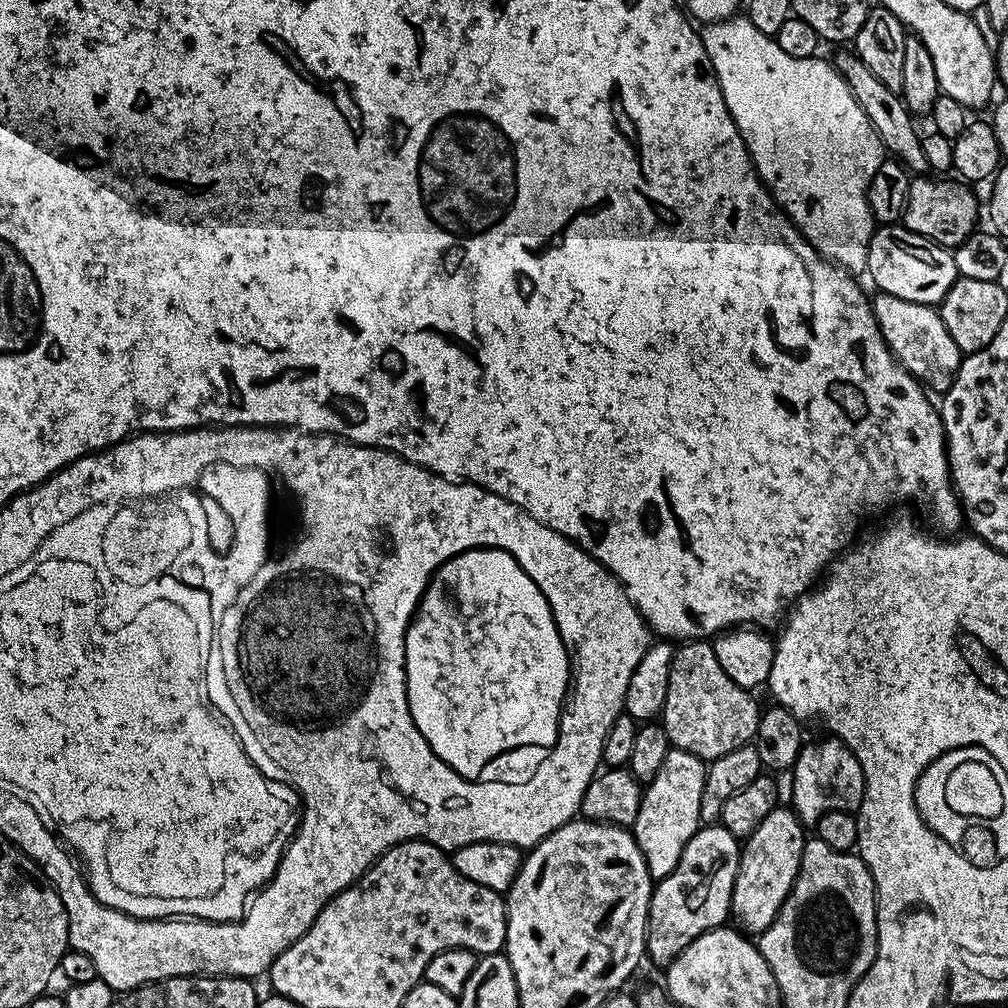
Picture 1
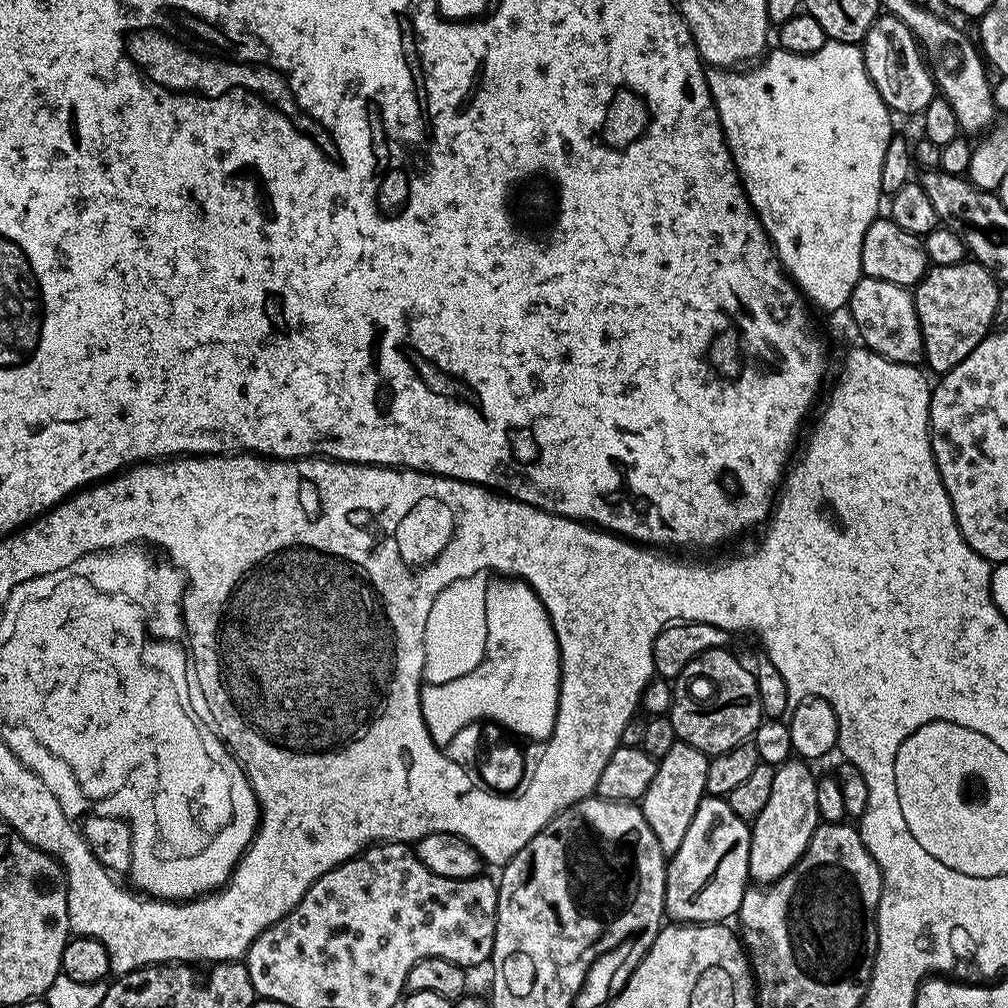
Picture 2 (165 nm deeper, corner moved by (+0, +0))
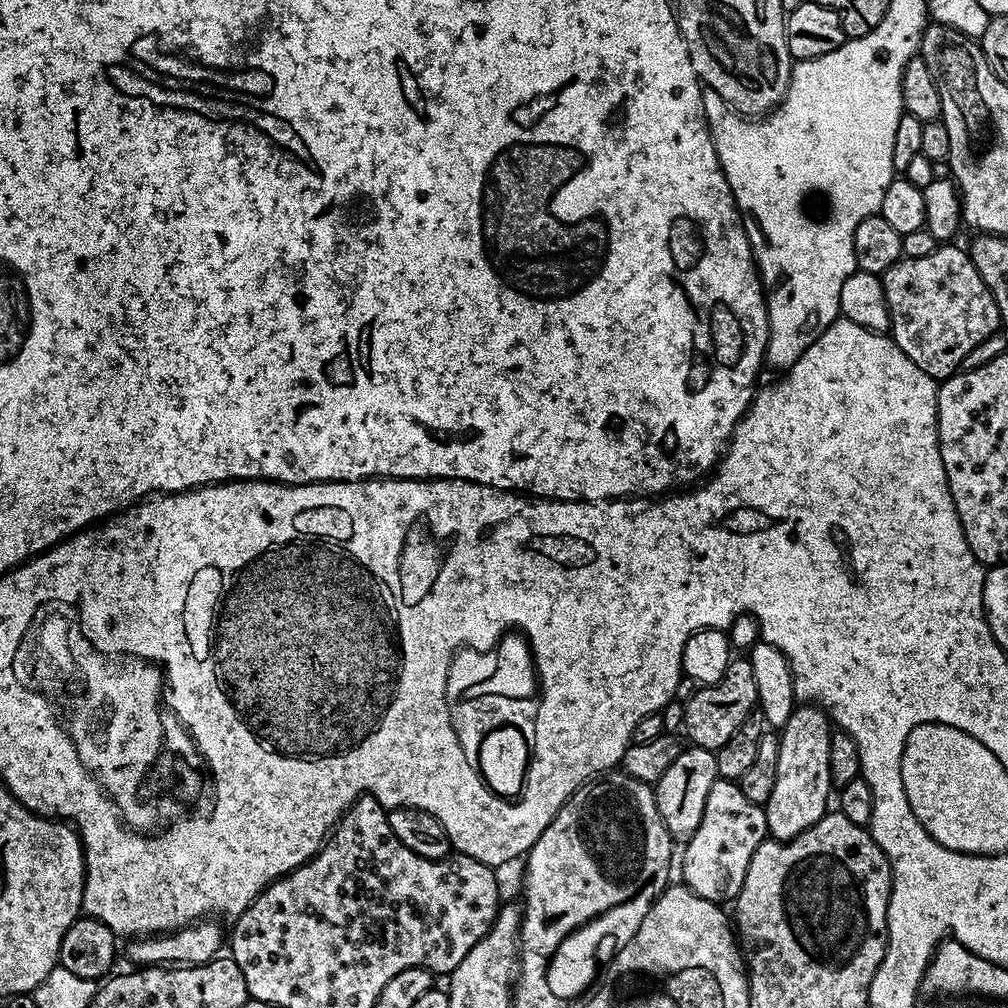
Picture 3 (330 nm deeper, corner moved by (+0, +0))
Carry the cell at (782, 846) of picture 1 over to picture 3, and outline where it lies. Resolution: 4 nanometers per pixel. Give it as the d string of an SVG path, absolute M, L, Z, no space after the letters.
M798 706L790 714L786 726L779 733L778 778L774 794L763 805L768 823L768 836L773 840L793 840L829 811L828 791L834 785L830 778L830 742L833 725L825 709L819 706Z

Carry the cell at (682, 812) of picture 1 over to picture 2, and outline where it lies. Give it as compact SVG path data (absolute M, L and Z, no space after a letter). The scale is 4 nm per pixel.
M678 742L670 754L666 754L657 763L654 782L650 782L650 790L646 790L642 801L642 811L665 857L671 858L678 846L682 846L682 838L686 838L686 830L690 830L690 822L706 795L704 787L708 762L709 757L703 752Z

